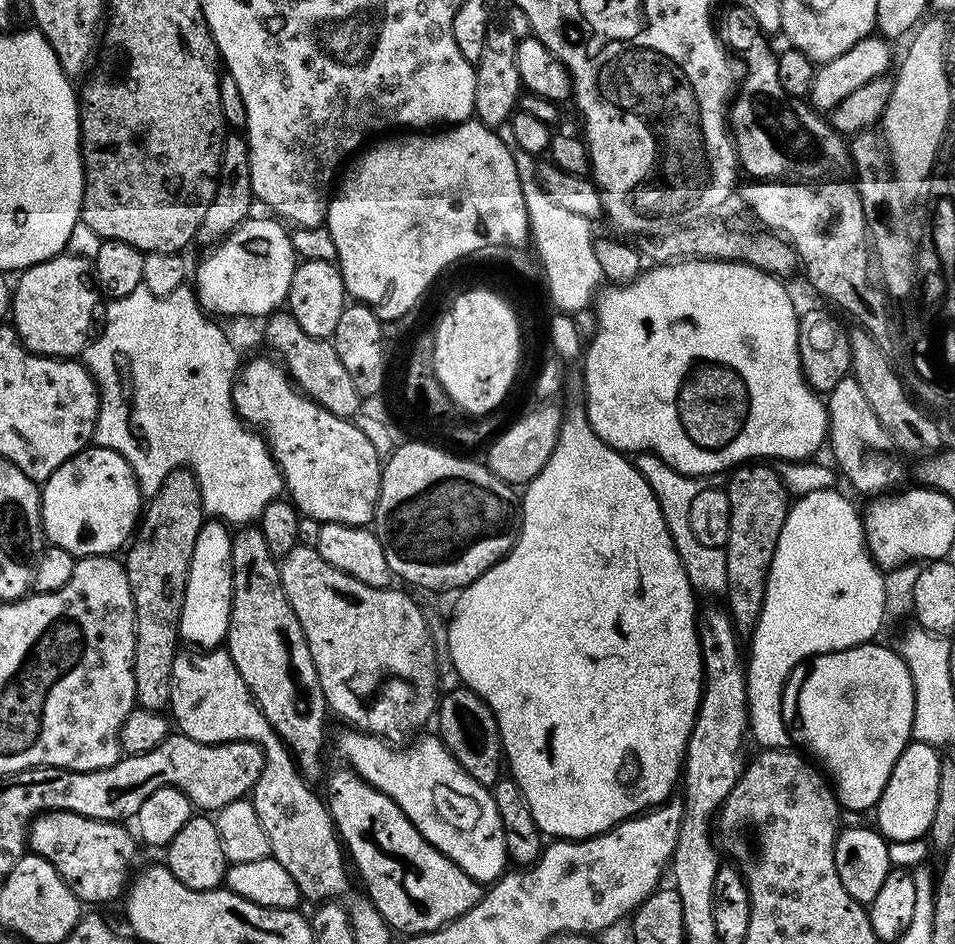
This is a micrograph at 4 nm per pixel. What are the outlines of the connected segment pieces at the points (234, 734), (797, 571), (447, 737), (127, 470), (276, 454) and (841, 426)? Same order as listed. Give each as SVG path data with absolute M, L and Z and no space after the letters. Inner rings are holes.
M223 647L188 651L189 653L184 651L188 650L177 651L174 658L172 685L168 699L171 719L175 727L176 724L180 727L177 728L179 735L194 738L194 742L203 744L233 744L245 740L259 746L264 751L264 769L251 790L250 799L254 810L258 810L262 830L266 830L271 859L282 862L282 866L286 866L290 878L298 882L298 890L305 901L328 902L333 898L344 898L340 896L348 892L350 864L346 859L346 849L336 831L336 824L332 820L332 815L328 813L327 803L321 797L319 800L312 793L313 785L300 775L300 769L296 767L292 753L280 741L280 735L273 730L270 722L266 722L262 710L252 697L251 690L246 686L246 682L242 682L242 674L238 674L238 666L234 666L234 658L230 658L230 654Z
M833 487L814 490L799 497L788 509L788 517L774 550L765 604L755 632L750 637L752 652L750 648L746 660L750 736L753 741L756 739L760 743L761 749L789 747L790 728L784 725L784 687L788 684L788 675L804 659L807 661L823 656L825 652L837 652L869 643L884 620L885 573L877 567L868 551L861 513L856 513L855 506L838 491Z
M457 686L453 692L448 692L439 697L438 721L440 729L438 735L450 754L479 784L491 786L501 779L500 764L502 768L502 745L498 722L486 702L476 692L463 686Z
M89 446L74 454L40 488L44 539L53 548L81 556L119 553L137 531L142 495L130 463L112 449Z
M271 355L268 356L256 356L249 364L247 361L240 368L239 376L236 377L236 383L232 390L233 406L236 408L240 419L253 429L258 430L259 434L267 441L268 448L279 465L281 474L284 476L284 487L291 503L295 504L297 512L312 520L319 521L320 524L345 524L346 526L358 526L359 528L371 525L376 519L376 503L380 493L380 473L382 471L382 459L375 450L373 443L370 442L369 438L366 438L366 434L352 420L343 420L334 414L330 414L330 410L326 410L321 404L315 404L310 397L305 396L292 383L288 370L283 363Z
M848 375L842 378L842 382L838 382L838 386L834 386L834 390L827 393L826 407L828 410L828 439L827 443L832 444L832 456L836 460L844 460L838 465L838 472L841 477L844 476L852 483L852 488L856 492L865 492L868 498L876 498L881 494L888 494L896 487L904 476L904 468L898 461L892 457L894 453L894 445L892 440L886 434L886 430L882 430L882 422L878 422L878 418L874 415L874 410L870 407L870 402L864 395L862 386L858 386L858 382L853 376Z

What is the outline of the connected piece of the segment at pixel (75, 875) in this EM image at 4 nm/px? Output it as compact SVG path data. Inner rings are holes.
M43 812L32 821L28 829L27 847L35 855L46 858L46 862L58 870L60 877L72 885L73 892L85 905L108 904L111 900L119 901L125 895L133 871L132 859L136 856L138 840L131 831L128 833L124 828L127 827L123 823L114 820L95 820L73 812Z

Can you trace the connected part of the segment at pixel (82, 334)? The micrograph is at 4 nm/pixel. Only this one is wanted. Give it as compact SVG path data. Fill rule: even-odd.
M61 254L23 269L15 277L17 280L14 280L14 287L11 289L10 324L20 336L26 350L39 356L57 358L76 358L83 353L93 335L92 319L96 316L98 288L94 283L93 268L91 259Z

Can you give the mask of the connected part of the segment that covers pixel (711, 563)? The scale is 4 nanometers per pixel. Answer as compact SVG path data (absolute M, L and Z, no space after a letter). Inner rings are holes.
M639 453L634 460L636 468L646 478L648 485L658 500L659 509L662 511L663 521L670 530L671 540L679 557L682 558L683 569L686 570L687 578L691 582L692 589L699 595L725 593L727 586L726 558L723 548L708 547L702 544L694 536L694 530L690 525L690 507L694 502L695 495L702 491L721 488L727 485L727 475L716 472L708 476L688 476L674 470L660 456L652 453ZM702 593L702 594L701 594Z

